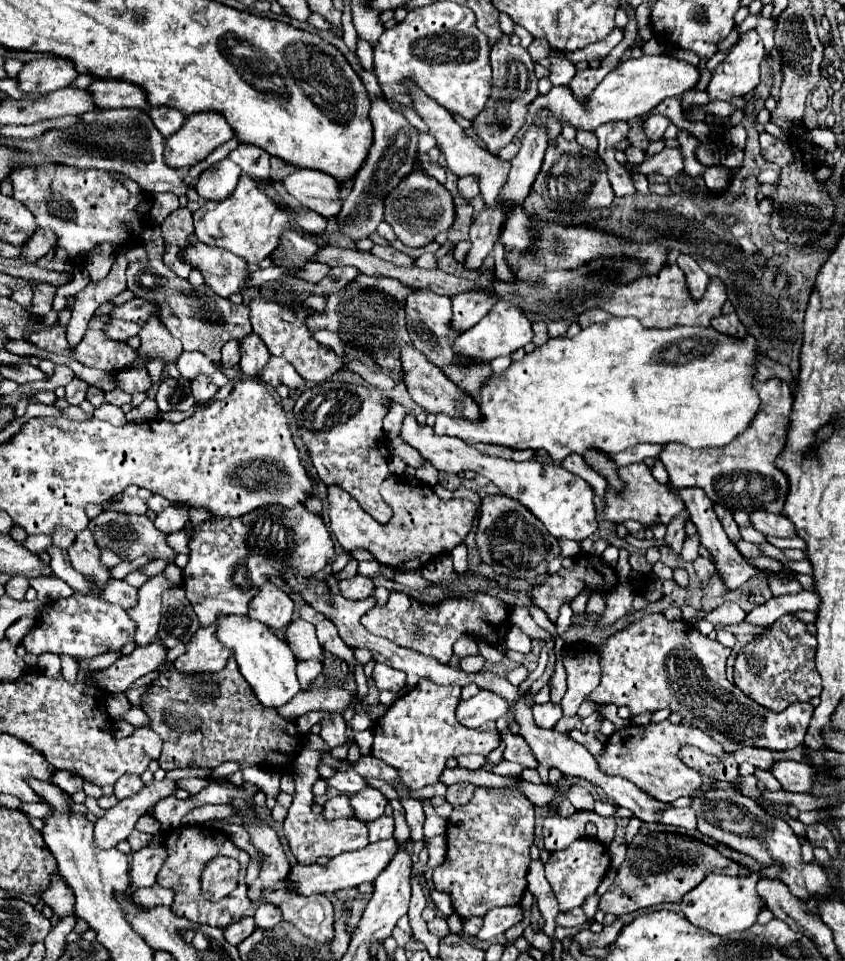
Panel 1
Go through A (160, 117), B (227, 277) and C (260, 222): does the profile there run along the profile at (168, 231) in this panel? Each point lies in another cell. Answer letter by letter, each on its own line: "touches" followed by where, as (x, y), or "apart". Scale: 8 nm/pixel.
A: apart
B: touches (189, 244)
C: touches (193, 225)

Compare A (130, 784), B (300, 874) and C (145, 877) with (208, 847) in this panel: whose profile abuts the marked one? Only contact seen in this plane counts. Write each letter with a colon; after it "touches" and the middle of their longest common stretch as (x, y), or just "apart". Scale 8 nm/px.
A: apart
B: apart
C: touches (164, 859)

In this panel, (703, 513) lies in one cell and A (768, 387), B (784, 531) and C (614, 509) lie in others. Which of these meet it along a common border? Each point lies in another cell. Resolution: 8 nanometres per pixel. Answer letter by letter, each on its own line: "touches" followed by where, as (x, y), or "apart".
A: touches (693, 486)
B: apart
C: touches (678, 497)

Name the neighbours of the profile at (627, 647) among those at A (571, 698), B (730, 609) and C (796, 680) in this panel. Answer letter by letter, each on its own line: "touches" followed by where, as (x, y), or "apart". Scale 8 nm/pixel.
A: touches (601, 672)
B: touches (699, 631)
C: touches (763, 705)

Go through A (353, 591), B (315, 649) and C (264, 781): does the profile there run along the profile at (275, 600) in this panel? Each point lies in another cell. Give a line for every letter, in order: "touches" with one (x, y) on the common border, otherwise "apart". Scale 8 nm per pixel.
A: apart
B: touches (290, 623)
C: apart

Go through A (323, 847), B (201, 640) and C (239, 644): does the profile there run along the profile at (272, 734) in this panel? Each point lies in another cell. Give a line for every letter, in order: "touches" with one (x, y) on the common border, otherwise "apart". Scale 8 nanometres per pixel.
A: touches (296, 759)
B: touches (202, 672)
C: touches (251, 686)

